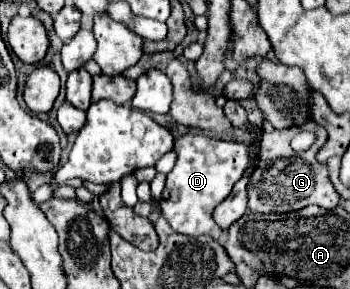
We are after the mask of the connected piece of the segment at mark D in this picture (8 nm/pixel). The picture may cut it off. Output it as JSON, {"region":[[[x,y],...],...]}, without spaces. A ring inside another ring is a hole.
{"region":[[[192,133],[180,135],[174,141],[178,159],[174,169],[168,173],[160,199],[162,213],[174,231],[184,235],[210,235],[214,239],[220,239],[222,229],[214,223],[212,209],[230,195],[234,183],[242,179],[246,169],[256,165],[256,159],[250,157],[252,147],[256,147],[256,143],[208,139],[204,135]]]}

